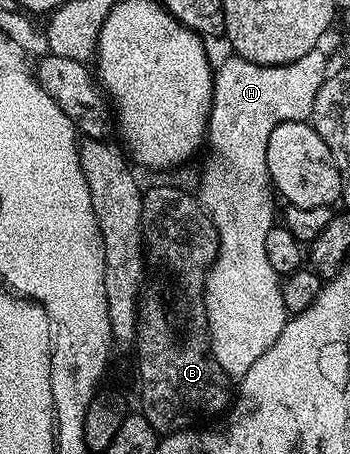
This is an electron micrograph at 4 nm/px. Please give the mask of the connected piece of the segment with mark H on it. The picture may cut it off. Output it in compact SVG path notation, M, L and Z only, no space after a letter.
M312 51L299 57L299 61L278 67L255 65L236 53L229 53L215 67L213 103L209 106L207 128L207 143L208 146L213 146L213 160L201 175L199 202L213 218L219 237L219 249L205 282L203 306L205 326L209 332L209 350L233 381L240 380L247 369L251 369L251 365L255 365L255 361L259 361L259 357L263 357L263 353L267 353L267 349L275 345L275 337L279 337L279 333L283 333L285 328L287 312L281 292L282 276L271 269L266 256L266 236L275 226L275 188L267 169L267 141L271 141L271 133L275 133L279 125L287 121L303 123L312 116L315 93L319 93L331 71L323 51Z

